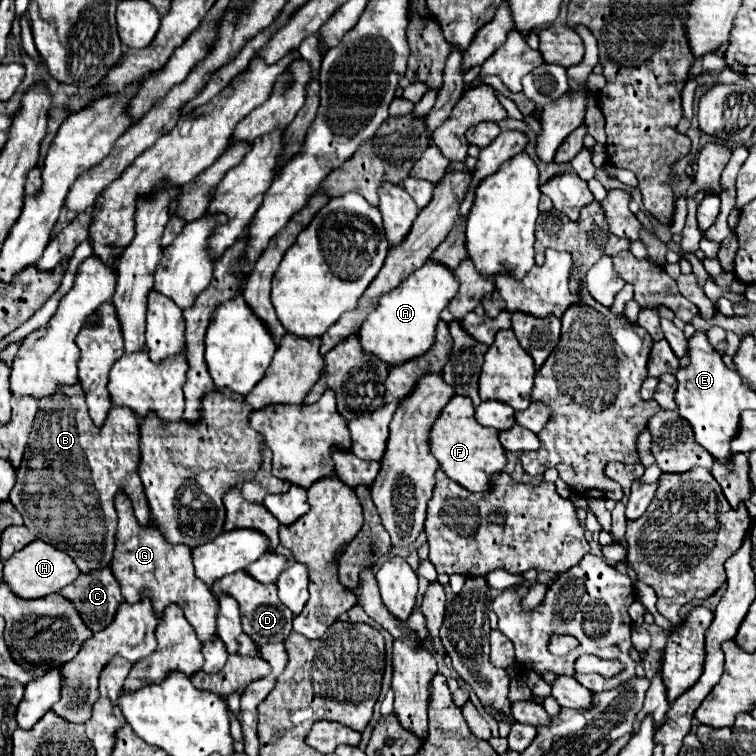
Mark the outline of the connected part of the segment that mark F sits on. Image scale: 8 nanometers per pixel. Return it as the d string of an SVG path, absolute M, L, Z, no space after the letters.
M453 396L433 424L431 452L443 466L445 474L471 492L489 492L493 474L501 472L507 464L505 450L499 442L499 432L477 424L473 404L467 396Z

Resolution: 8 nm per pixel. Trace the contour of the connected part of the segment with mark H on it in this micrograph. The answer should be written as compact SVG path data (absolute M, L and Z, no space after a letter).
M33 540L29 546L15 552L5 562L3 580L11 586L11 590L17 596L21 596L25 600L33 600L33 598L41 598L41 596L59 592L63 586L71 584L79 574L81 572L77 568L77 564L73 564L73 558L67 552L63 552L51 544L45 544L41 540Z

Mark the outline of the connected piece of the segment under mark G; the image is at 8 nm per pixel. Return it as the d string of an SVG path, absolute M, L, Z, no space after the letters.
M121 492L115 498L115 508L119 514L119 526L111 570L121 586L125 600L139 602L143 598L143 592L149 590L149 600L153 604L157 618L163 616L163 608L167 608L169 604L179 604L201 644L213 640L217 636L217 600L211 594L209 586L195 576L191 550L183 544L179 546L169 544L155 524L139 526L139 522L133 516L131 500Z

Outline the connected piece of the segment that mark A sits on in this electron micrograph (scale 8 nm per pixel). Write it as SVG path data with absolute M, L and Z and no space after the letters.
M431 260L425 262L417 272L403 280L399 288L385 294L379 300L379 308L369 314L359 332L363 352L377 356L389 368L423 356L433 346L439 314L449 306L457 288L457 278L449 268Z

